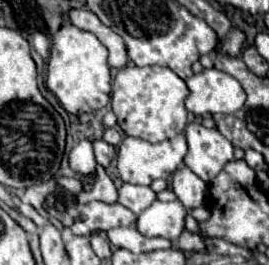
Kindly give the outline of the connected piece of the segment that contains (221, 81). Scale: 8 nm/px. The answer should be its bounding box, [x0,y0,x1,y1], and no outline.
[185,69,245,115]

